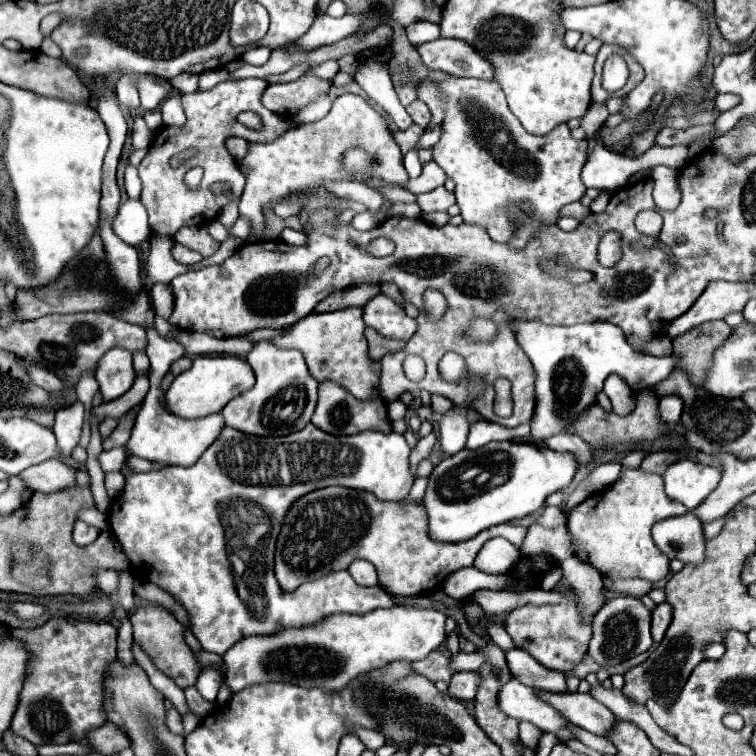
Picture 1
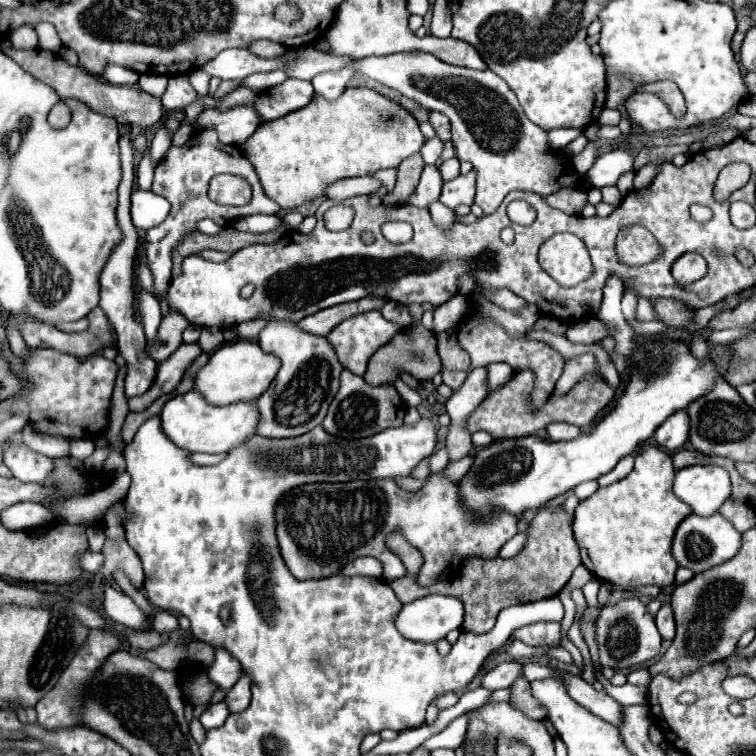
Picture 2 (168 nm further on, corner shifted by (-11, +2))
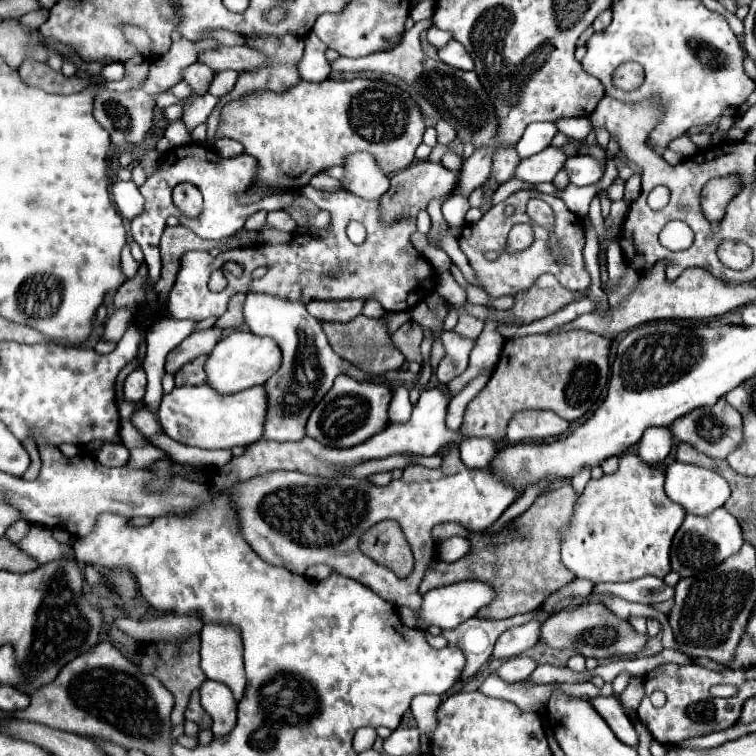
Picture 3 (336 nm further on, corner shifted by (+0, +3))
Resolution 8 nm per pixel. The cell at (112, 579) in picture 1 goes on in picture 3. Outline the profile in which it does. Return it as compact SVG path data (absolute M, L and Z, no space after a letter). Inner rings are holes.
M31 525L31 531L15 545L27 555L31 555L37 563L49 563L63 555L73 555L73 549L69 545L57 543L51 537L51 531L41 525Z

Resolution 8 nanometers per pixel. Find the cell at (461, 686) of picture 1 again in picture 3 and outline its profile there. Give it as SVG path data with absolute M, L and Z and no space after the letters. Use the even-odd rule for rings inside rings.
M513 657L509 661L505 661L495 673L509 681L509 683L515 683L515 681L525 681L537 667L537 661L531 659L531 657Z

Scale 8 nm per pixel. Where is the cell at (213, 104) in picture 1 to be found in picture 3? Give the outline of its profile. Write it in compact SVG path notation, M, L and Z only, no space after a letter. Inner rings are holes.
M187 145L179 147L175 151L169 151L163 167L151 175L145 185L141 187L141 195L145 197L145 209L137 215L137 219L131 221L131 233L133 239L141 245L145 253L145 263L149 267L149 281L157 281L161 273L161 259L159 259L159 239L165 229L165 221L169 215L179 217L179 223L189 227L193 233L197 233L201 239L219 241L225 237L235 235L239 229L243 229L245 219L257 211L275 211L275 209L287 209L295 201L295 189L287 189L285 193L269 193L269 197L263 197L263 203L239 203L239 197L247 193L253 187L253 173L257 173L257 161L248 154L241 154L231 159L219 159L211 149L205 149L201 145ZM181 181L193 181L193 185L203 193L205 207L199 219L187 219L181 215L181 211L173 205L171 193L173 187Z

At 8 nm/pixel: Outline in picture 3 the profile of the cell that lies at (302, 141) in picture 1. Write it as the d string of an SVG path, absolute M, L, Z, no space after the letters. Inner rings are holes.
M363 77L353 81L325 79L323 83L299 81L285 93L253 93L225 105L221 125L205 147L213 147L217 139L235 139L245 145L245 153L259 161L257 187L243 197L245 203L253 203L271 187L301 189L325 167L343 165L343 157L355 151L373 153L385 173L401 171L413 163L425 129L427 125L419 105L409 93L385 81Z

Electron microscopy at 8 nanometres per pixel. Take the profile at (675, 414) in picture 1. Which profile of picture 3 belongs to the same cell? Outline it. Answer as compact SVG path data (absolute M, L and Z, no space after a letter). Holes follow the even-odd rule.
M651 427L643 433L637 455L645 465L659 465L671 451L673 437L667 427Z

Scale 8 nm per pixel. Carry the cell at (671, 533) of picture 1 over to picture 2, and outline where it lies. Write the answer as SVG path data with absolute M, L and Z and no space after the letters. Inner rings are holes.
M718 512L712 516L690 514L688 518L684 518L684 522L680 522L680 528L676 528L672 540L672 554L676 562L694 572L704 572L730 560L738 552L738 548L740 548L740 532Z

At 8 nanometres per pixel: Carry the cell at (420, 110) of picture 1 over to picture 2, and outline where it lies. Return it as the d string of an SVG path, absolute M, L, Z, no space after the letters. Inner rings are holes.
M430 112L430 124L432 124L432 128L436 130L436 134L446 142L446 140L450 140L450 120L444 116L444 114L440 114L440 112Z

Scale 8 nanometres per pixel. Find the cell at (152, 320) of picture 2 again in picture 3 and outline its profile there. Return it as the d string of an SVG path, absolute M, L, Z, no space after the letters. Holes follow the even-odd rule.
M128 244L123 247L121 261L123 261L123 273L127 273L125 277L127 277L127 279L133 279L133 277L135 277L135 273L137 273L137 269L139 269L139 263L133 259L133 255L131 255L131 249Z

